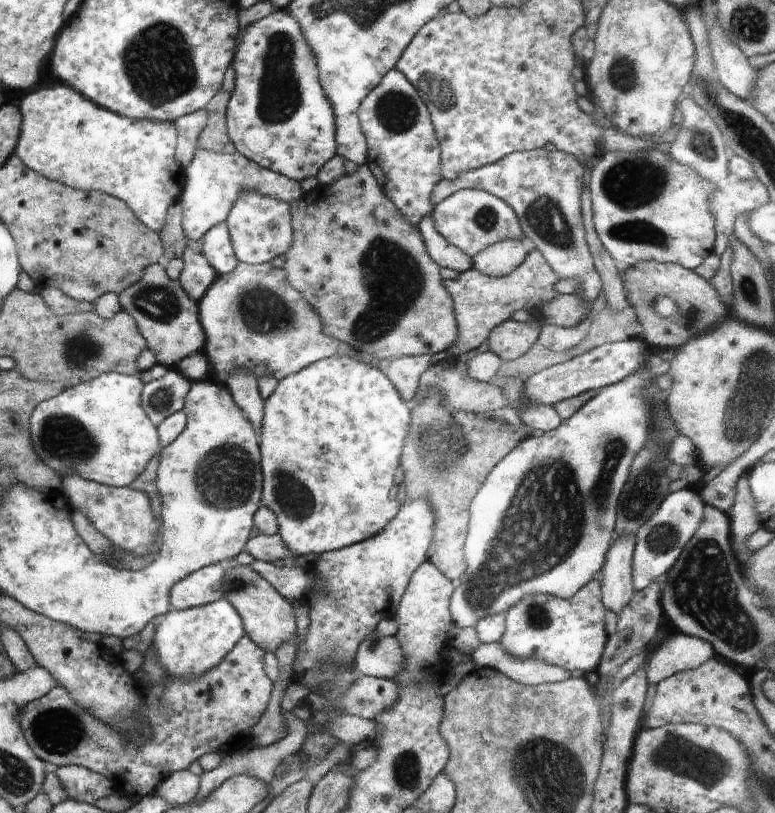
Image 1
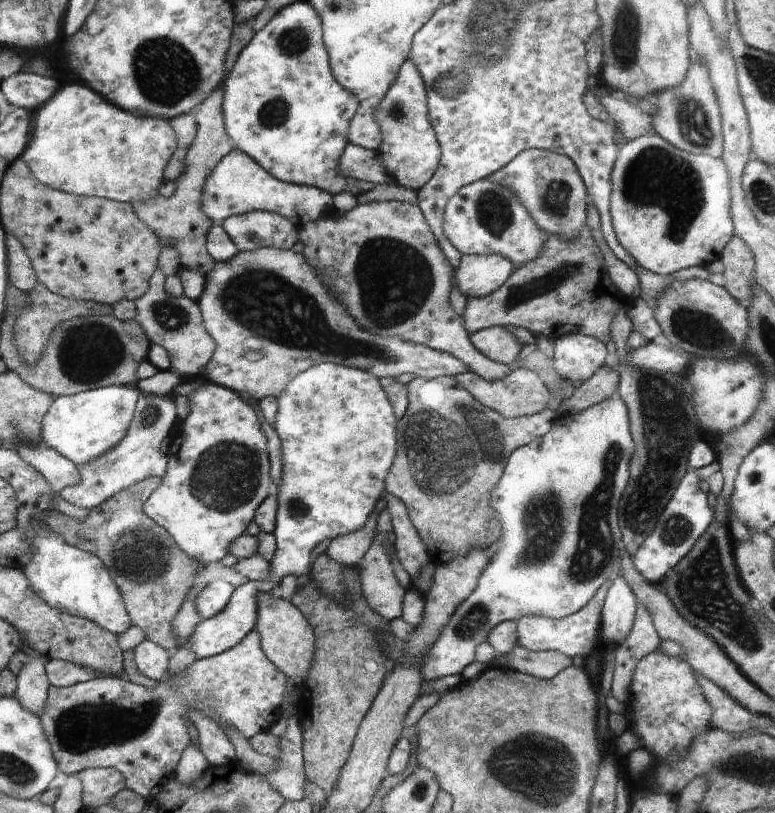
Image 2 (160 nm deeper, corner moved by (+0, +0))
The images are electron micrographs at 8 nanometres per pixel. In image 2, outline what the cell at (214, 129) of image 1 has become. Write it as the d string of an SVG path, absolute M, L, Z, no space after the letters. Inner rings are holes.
M220 86L212 95L208 95L203 104L194 112L197 131L194 142L185 156L183 173L174 181L176 189L170 197L151 196L151 199L132 201L132 208L143 220L148 228L158 237L161 250L170 242L177 250L181 267L198 271L202 275L208 274L214 267L216 260L211 255L207 235L210 234L213 220L203 211L204 187L207 178L215 170L215 166L234 150L234 144L228 136L226 120L223 115L224 88Z

